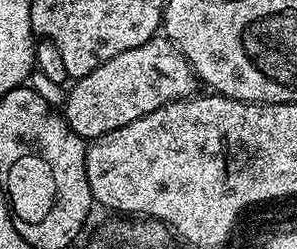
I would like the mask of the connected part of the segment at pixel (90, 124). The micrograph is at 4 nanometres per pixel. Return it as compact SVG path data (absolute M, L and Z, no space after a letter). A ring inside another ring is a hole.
M156 35L141 43L141 47L133 47L133 51L121 51L121 55L113 55L113 59L101 63L101 67L89 71L89 75L78 78L70 86L71 94L67 97L67 109L65 108L67 125L79 137L98 139L109 131L125 127L157 111L168 101L181 101L196 96L195 85L197 86L195 72L183 52L173 42L167 40L166 36Z

